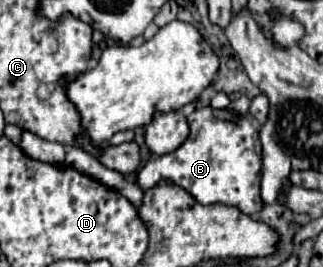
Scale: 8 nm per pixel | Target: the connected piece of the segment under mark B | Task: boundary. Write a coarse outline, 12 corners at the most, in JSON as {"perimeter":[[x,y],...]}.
{"perimeter":[[228,109],[188,115],[190,135],[148,161],[198,203],[262,211],[258,129]]}

